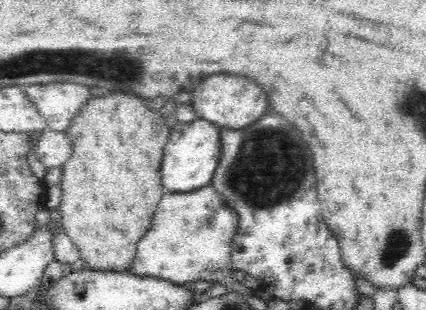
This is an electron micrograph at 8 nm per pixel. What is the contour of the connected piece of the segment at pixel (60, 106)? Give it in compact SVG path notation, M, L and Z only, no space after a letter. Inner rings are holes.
M71 81L32 84L18 88L42 116L46 128L54 132L63 132L79 105L94 92L89 87Z

